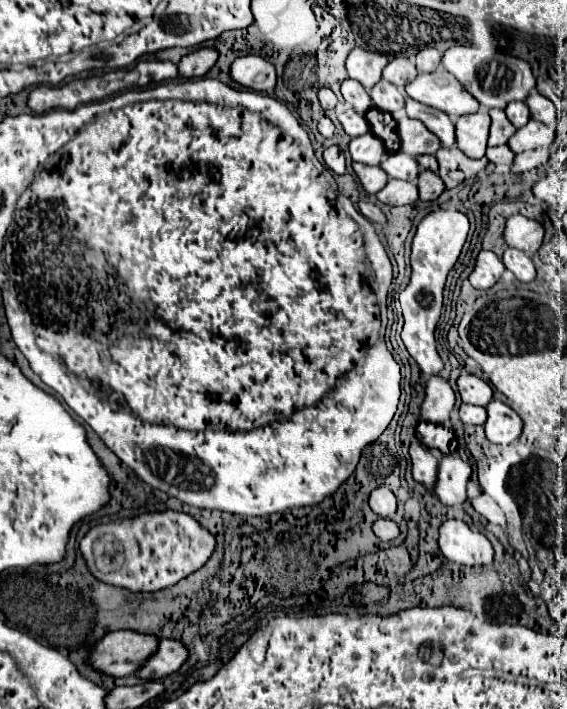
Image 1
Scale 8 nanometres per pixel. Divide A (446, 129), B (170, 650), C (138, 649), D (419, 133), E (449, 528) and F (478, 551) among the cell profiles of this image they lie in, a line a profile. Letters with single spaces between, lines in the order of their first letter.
A
B
C
D
E F

